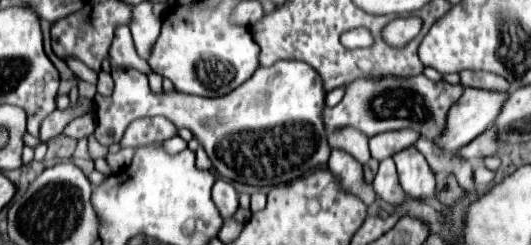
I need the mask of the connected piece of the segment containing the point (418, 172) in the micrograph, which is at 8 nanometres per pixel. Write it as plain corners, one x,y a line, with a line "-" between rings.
415,146
397,152
393,160
397,164
399,184
405,194
413,198
435,198
435,174

